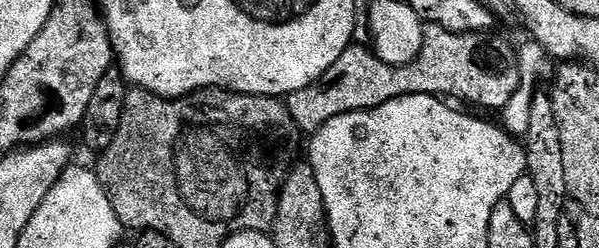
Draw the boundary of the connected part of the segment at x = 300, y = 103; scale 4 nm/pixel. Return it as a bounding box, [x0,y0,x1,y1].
[287,25,519,136]

